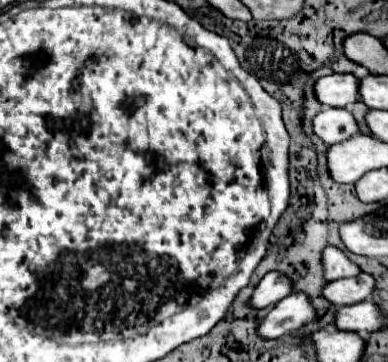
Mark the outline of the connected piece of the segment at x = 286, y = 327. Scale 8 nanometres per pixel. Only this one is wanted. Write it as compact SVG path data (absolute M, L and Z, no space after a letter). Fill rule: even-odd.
M290 294L280 300L260 322L256 334L264 340L274 340L284 334L296 332L312 320L314 308L306 294Z

